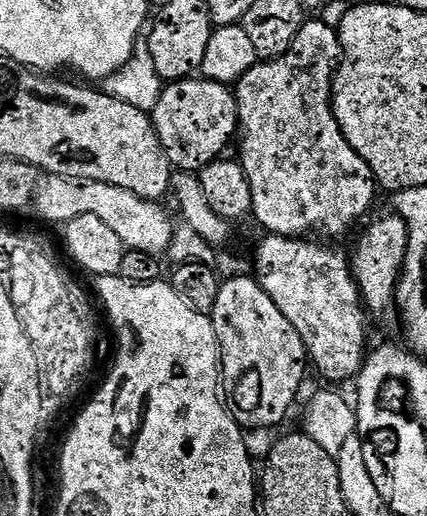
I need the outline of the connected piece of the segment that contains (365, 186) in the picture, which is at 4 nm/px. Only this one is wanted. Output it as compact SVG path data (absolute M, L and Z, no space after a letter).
M308 18L284 55L255 62L234 84L239 110L237 159L245 169L245 177L249 177L249 189L253 193L251 215L264 227L264 232L288 237L303 237L311 233L307 231L343 235L370 209L375 199L377 184L373 173L357 157L353 145L345 141L345 133L341 133L331 108L331 81L339 67L340 54L338 30L322 18Z

